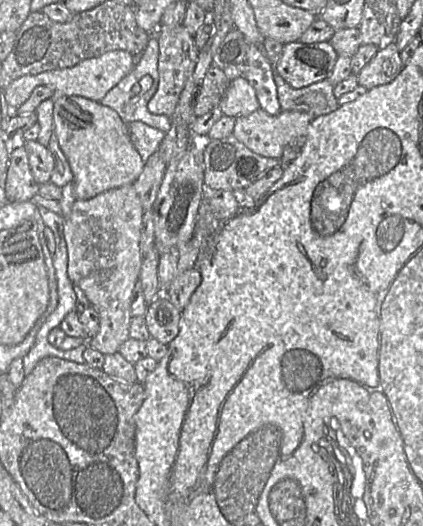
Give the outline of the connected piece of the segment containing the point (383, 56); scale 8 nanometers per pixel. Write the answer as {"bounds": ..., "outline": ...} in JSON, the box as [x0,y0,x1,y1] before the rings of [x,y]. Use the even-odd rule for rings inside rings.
{"bounds":[357,42,404,90],"outline":[[[395,42],[379,48],[376,55],[357,74],[358,85],[368,90],[393,81],[402,71],[404,63]]]}

